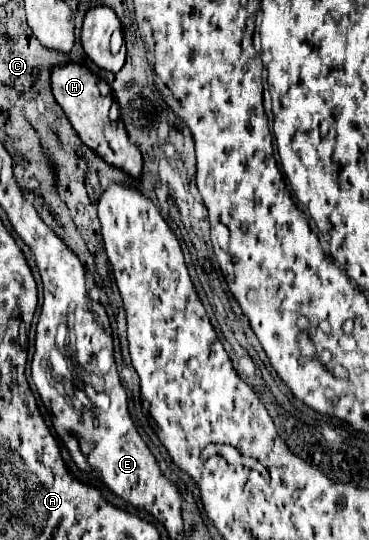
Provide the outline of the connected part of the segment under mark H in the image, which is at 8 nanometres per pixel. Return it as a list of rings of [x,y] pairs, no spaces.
[[[62,63],[62,65],[56,65],[50,71],[50,85],[52,85],[54,99],[64,109],[66,117],[70,119],[70,123],[76,129],[76,133],[80,135],[80,139],[90,149],[94,149],[106,163],[110,163],[114,167],[120,167],[120,169],[128,171],[132,177],[140,179],[142,155],[136,149],[136,145],[130,143],[128,132],[122,119],[119,118],[116,122],[108,119],[108,111],[110,111],[112,99],[102,97],[98,87],[96,87],[96,83],[98,83],[98,77],[88,67],[84,67],[80,63],[66,63],[66,65]]]

